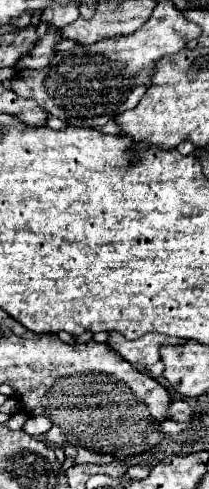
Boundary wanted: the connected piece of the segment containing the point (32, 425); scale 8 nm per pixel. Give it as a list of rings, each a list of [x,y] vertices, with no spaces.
[[[30,417],[30,419],[26,421],[26,425],[24,425],[24,431],[26,431],[28,435],[42,435],[42,433],[46,433],[50,427],[52,427],[50,421],[46,421],[46,419],[42,419],[42,417],[38,417],[38,419]]]

